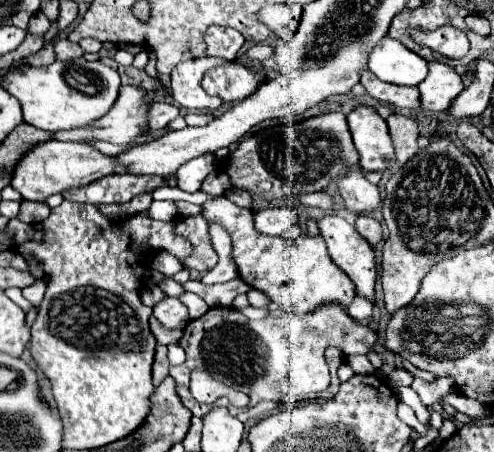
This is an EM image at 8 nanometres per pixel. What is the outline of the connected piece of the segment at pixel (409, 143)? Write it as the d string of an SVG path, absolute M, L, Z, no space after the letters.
M390 114L386 118L386 124L390 128L390 136L396 148L398 164L406 164L406 160L410 160L410 156L418 152L418 124L412 118L398 114Z

